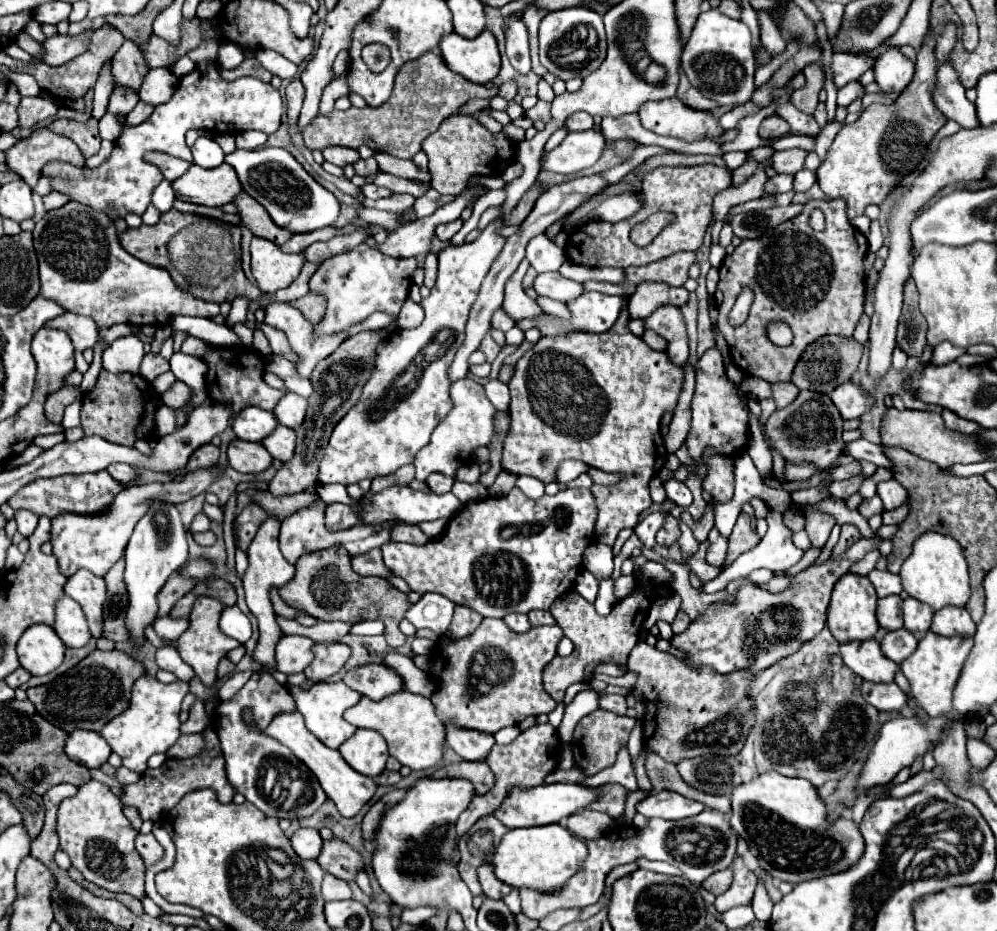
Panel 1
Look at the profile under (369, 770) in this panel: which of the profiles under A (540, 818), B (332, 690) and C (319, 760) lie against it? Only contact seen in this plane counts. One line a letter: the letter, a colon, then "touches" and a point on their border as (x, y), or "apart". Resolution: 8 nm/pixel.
A: apart
B: touches (347, 739)
C: touches (353, 767)

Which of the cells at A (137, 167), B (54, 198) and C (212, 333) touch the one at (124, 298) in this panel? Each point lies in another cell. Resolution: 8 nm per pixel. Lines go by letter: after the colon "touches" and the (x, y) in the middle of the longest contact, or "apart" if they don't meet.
A: touches (92, 207)
B: touches (60, 206)
C: touches (187, 315)

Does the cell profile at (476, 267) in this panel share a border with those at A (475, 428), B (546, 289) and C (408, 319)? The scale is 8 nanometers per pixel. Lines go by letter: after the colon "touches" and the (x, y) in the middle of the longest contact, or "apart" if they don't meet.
A: touches (438, 424)
B: apart
C: touches (417, 325)

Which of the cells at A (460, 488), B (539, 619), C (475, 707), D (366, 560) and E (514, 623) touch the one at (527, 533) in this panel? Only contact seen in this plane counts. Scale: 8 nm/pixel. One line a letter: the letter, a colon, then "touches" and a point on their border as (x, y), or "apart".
A: touches (476, 500)
B: touches (538, 609)
C: touches (493, 617)
D: touches (385, 563)
E: touches (514, 612)

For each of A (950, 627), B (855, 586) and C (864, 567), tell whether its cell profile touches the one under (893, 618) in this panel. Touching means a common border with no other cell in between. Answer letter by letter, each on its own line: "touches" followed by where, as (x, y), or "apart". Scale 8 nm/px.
A: apart
B: touches (875, 613)
C: apart

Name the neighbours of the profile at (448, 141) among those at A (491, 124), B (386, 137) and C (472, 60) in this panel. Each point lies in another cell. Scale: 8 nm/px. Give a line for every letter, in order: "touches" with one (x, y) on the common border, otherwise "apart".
A: touches (484, 126)
B: touches (437, 129)
C: apart

